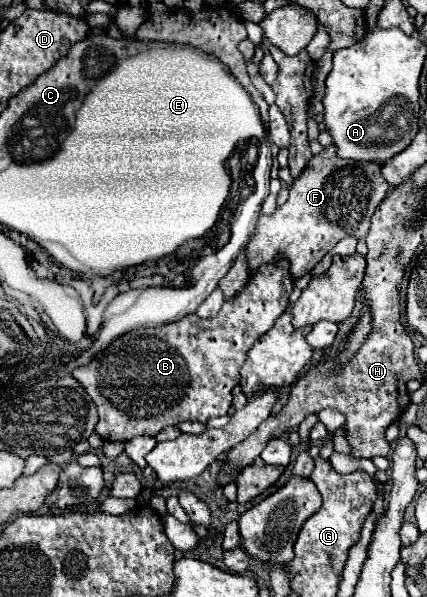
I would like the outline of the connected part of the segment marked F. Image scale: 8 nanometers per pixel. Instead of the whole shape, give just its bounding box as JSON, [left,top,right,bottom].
[245,147,389,279]

